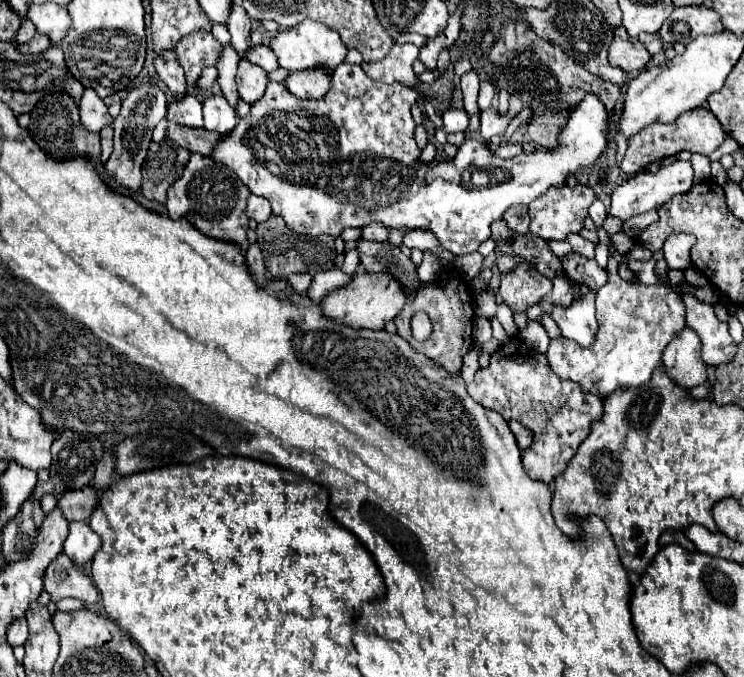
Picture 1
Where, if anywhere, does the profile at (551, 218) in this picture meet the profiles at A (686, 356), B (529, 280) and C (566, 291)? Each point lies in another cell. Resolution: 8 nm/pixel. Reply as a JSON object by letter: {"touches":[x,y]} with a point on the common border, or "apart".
{"A":"apart","B":"apart","C":"apart"}

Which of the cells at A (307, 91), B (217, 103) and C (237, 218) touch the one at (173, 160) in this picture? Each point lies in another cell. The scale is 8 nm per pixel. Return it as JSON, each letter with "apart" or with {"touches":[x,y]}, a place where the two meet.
{"A":"apart","B":"apart","C":{"touches":[176,178]}}

